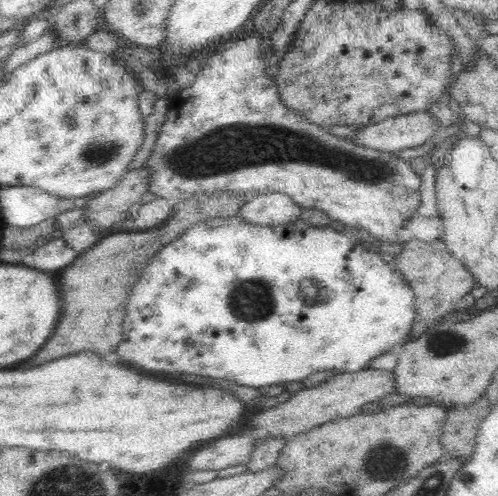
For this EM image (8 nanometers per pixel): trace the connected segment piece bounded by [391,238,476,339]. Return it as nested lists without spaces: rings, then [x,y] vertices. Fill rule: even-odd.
[[[410,239],[395,251],[392,270],[395,270],[415,291],[415,315],[409,330],[410,337],[418,339],[434,320],[442,321],[446,316],[461,308],[461,298],[476,286],[473,274],[448,251],[445,242],[436,239],[431,242]]]

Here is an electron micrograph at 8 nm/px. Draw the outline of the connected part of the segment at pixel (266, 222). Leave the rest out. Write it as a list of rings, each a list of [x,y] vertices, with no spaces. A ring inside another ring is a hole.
[[[282,193],[251,196],[238,209],[237,217],[258,226],[278,226],[299,219],[302,207]]]

